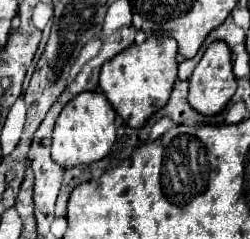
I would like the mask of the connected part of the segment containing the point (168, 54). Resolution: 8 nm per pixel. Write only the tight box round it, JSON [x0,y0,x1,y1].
[99,37,177,129]

